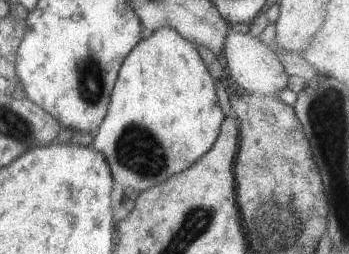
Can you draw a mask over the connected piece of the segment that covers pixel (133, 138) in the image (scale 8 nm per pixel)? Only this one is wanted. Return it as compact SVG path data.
M170 26L142 38L119 69L107 114L93 137L92 147L106 157L114 181L142 191L184 171L204 155L216 141L225 118L216 96L219 84L208 72L196 45Z

